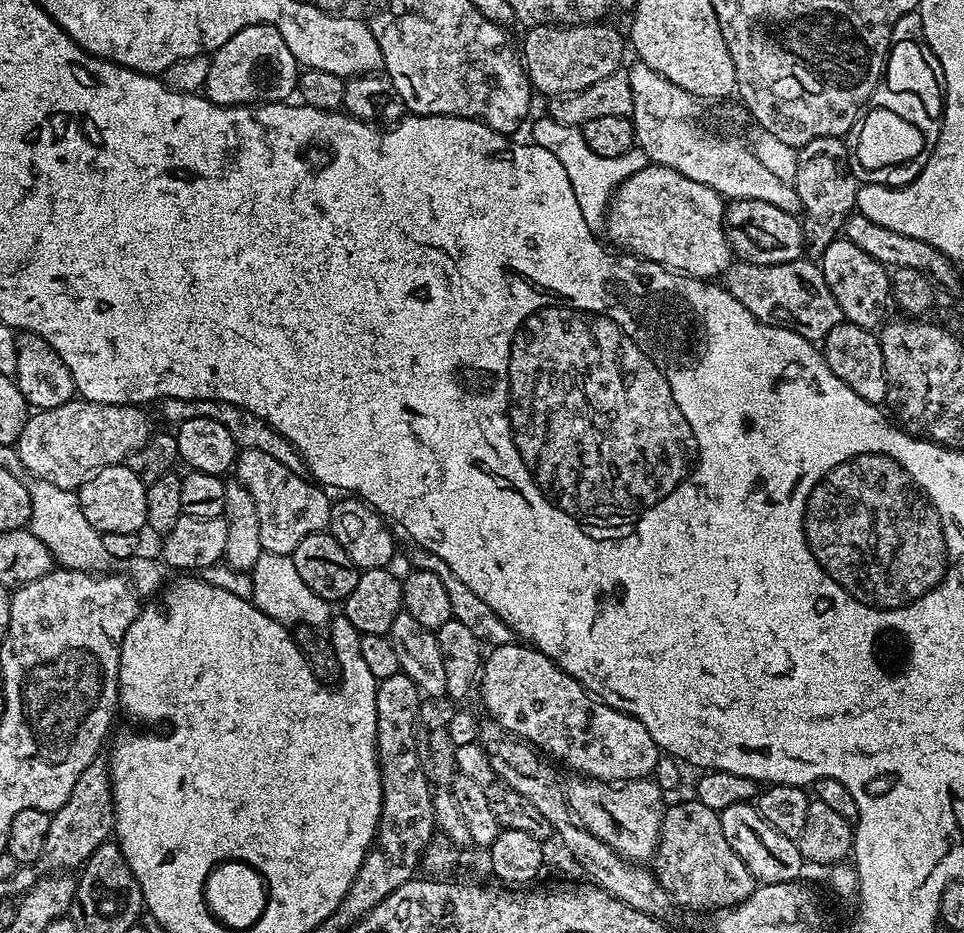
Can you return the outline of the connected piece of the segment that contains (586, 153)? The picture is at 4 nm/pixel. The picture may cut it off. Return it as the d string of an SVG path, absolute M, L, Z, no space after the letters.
M550 118L543 119L531 121L531 124L533 123L531 143L542 146L542 150L550 150L550 154L554 154L558 162L562 162L562 167L566 169L566 178L570 178L574 198L578 198L582 218L586 218L586 226L594 230L603 229L612 197L620 188L620 184L626 182L626 178L630 178L630 174L638 174L638 170L649 164L646 154L640 148L634 147L618 158L602 158L602 154L594 154L594 150L586 146L586 138L582 138L579 127L571 128Z

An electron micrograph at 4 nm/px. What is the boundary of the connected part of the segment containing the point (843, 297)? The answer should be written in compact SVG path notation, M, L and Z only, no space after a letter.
M843 238L830 242L830 246L826 246L826 254L818 258L818 263L826 278L826 286L830 286L830 294L834 294L834 302L838 302L840 315L847 323L869 330L879 329L885 323L890 297L894 292L889 269L870 258L866 250L858 250L854 242Z

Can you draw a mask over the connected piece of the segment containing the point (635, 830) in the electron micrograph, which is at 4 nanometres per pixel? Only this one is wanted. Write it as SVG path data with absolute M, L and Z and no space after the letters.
M572 778L566 784L568 807L587 832L597 836L610 846L623 860L631 864L647 865L655 857L660 844L660 824L664 820L665 793L655 779L622 780L618 784L606 784L602 780Z

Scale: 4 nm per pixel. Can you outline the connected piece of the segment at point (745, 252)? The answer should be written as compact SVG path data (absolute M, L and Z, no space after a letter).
M731 201L724 209L724 233L736 260L751 264L781 264L794 262L805 255L803 223L793 213L770 206L770 202Z

